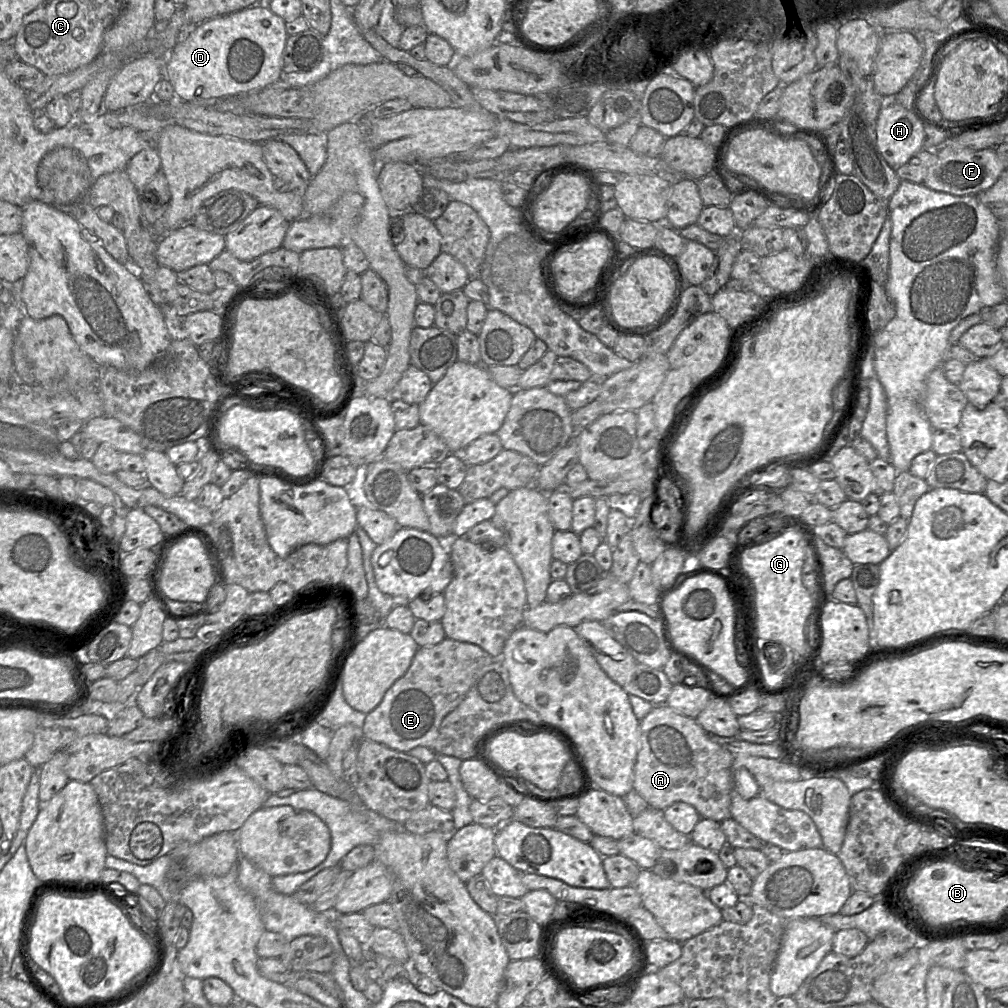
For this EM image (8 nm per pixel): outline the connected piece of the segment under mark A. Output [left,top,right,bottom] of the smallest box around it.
[633,705,734,823]

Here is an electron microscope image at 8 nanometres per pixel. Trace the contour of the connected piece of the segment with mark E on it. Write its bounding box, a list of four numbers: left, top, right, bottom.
[362,638,494,753]

